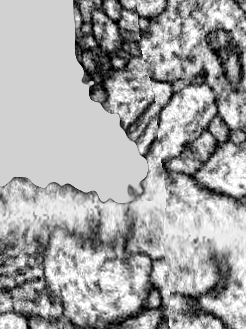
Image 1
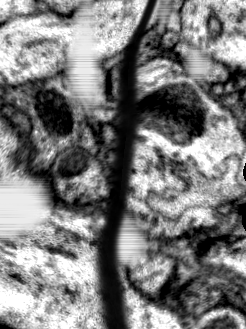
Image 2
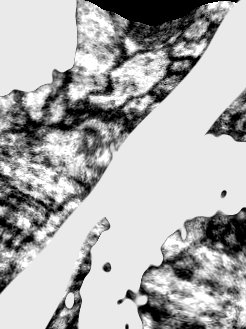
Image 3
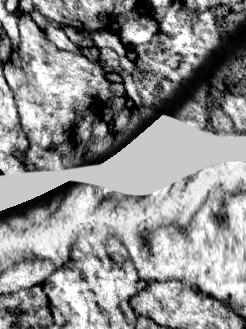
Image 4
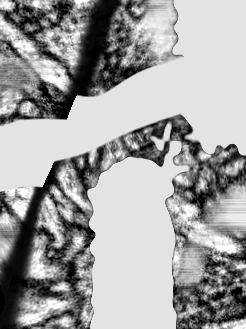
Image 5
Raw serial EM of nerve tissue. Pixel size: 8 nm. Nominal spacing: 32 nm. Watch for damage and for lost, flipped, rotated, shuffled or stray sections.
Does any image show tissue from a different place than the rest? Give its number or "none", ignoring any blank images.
2

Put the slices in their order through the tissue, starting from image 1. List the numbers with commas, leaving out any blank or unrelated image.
1, 4, 5, 3

